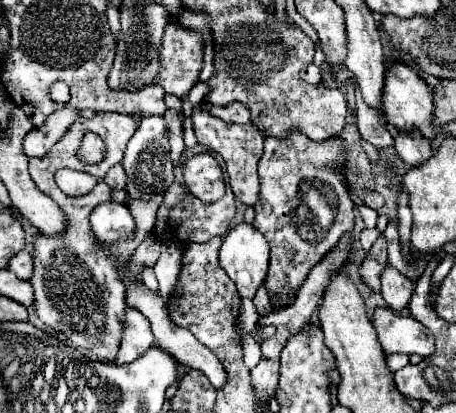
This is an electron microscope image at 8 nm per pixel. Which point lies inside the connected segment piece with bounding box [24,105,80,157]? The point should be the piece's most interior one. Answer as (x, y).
(38, 141)

